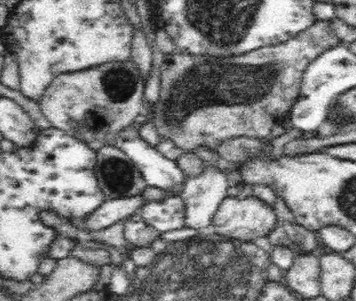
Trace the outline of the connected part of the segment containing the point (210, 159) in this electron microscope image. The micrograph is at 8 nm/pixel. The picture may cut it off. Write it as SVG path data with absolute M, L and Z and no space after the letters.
M197 149L193 154L204 165L197 175L186 180L179 196L185 204L186 226L198 230L211 224L229 186L223 161L216 151Z

